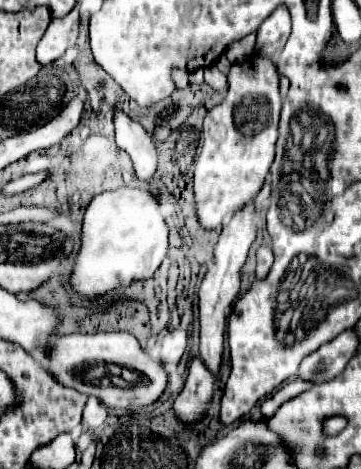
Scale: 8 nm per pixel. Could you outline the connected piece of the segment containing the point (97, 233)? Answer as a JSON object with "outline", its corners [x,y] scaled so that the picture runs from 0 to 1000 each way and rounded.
{"outline":[[[324,401],[258,422],[230,465],[224,533],[191,588],[202,623],[263,635],[324,614],[357,610],[368,597],[407,597],[440,571],[468,529],[468,486],[440,452],[440,414],[407,401]]]}

